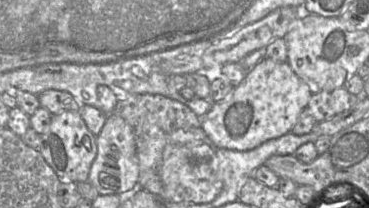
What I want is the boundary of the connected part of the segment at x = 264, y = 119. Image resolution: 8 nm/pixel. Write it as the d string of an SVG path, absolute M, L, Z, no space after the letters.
M264 57L232 92L212 104L207 114L200 117L201 125L215 148L251 150L291 132L301 112L307 108L311 95L310 87L295 74L287 61L276 62Z

